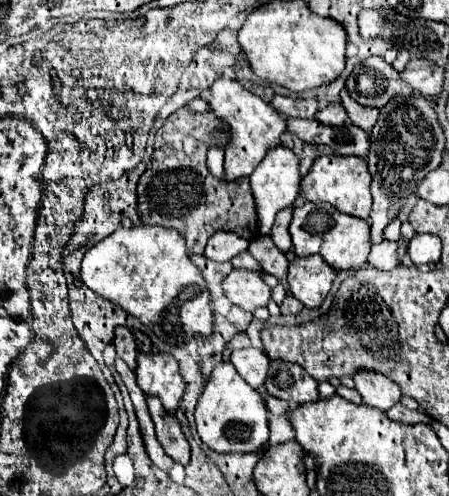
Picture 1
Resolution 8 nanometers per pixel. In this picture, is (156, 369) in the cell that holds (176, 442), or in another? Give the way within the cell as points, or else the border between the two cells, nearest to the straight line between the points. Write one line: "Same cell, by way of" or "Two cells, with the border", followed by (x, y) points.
Two cells, with the border (147, 396), (156, 396), (161, 401), (162, 407), (165, 408), (167, 412), (174, 414)

